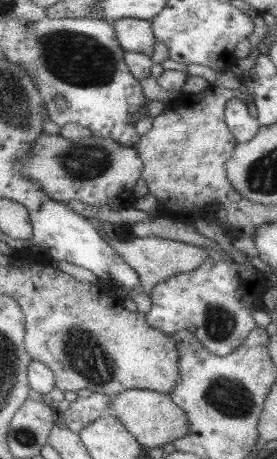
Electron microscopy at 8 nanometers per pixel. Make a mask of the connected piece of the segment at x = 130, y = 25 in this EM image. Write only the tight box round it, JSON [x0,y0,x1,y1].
[114,19,156,57]

